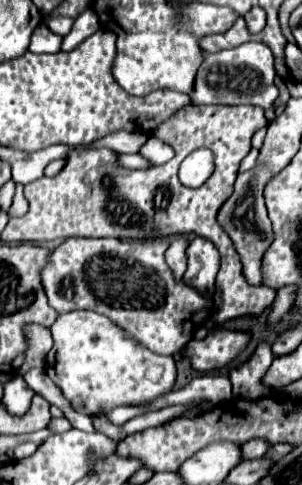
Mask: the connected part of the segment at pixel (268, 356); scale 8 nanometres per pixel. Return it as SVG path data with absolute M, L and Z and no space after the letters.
M260 344L256 354L246 364L242 364L230 372L234 394L240 398L248 398L248 400L256 400L256 398L264 396L264 392L268 392L268 390L260 384L260 378L264 376L264 372L272 364L272 360L274 360L274 356L270 352L270 346Z

